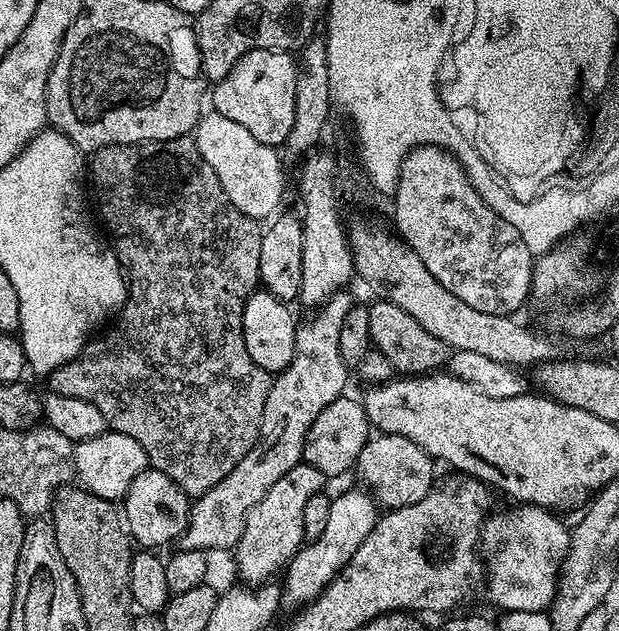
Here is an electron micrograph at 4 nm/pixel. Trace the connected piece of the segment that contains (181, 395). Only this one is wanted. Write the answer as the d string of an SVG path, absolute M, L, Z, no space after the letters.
M191 135L173 140L151 140L145 144L111 144L91 153L90 172L91 168L92 180L100 191L100 212L109 230L117 236L114 251L128 281L128 296L124 299L124 307L115 317L116 328L109 327L108 336L97 335L89 339L85 348L73 360L58 366L58 370L47 377L47 387L66 398L82 398L98 406L104 415L105 425L111 431L126 434L126 438L134 438L134 442L146 450L151 467L162 470L162 474L166 474L166 478L173 480L190 498L205 496L214 486L218 486L218 482L222 482L222 478L226 478L226 474L230 474L230 470L234 470L234 466L238 466L238 462L242 462L242 458L260 437L260 423L273 381L270 373L262 370L258 362L250 358L242 330L244 302L251 298L260 284L258 258L262 254L264 228L261 221L242 214L242 210L238 210L238 206L226 198L226 190L222 190L218 174L214 174L214 170L210 170L207 162L200 157L198 146Z

